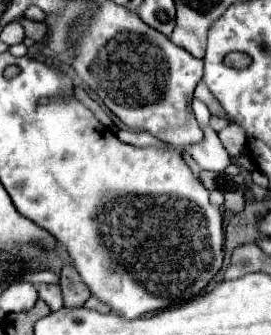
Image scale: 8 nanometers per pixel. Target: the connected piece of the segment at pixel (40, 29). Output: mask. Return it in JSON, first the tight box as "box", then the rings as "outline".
{"box":[19,17,47,41],"outline":[[[21,17],[19,23],[23,25],[25,35],[29,39],[33,39],[33,41],[43,41],[45,39],[45,35],[47,35],[47,25],[45,23],[37,23],[37,21],[31,21],[27,17]]]}

